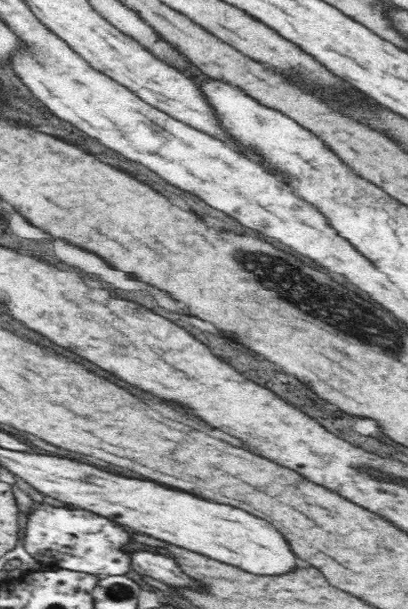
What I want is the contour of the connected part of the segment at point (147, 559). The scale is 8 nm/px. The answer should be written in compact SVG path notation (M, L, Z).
M136 551L131 555L133 559L130 567L140 575L158 579L174 587L190 587L190 579L186 579L186 575L178 571L178 563L174 563L174 559L168 559L164 555L150 553L150 551Z

